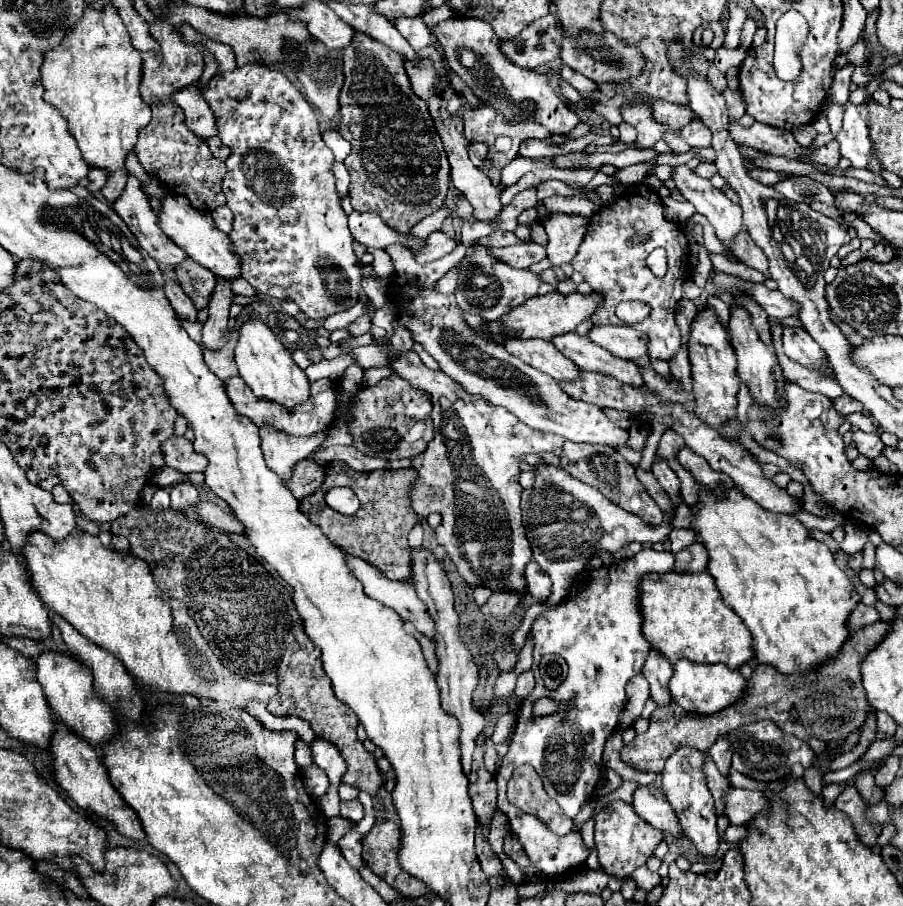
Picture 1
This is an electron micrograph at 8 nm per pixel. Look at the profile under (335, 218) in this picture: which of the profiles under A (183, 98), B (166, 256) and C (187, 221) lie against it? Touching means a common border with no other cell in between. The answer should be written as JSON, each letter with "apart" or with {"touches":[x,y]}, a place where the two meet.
{"A":{"touches":[211,110]},"B":"apart","C":{"touches":[236,253]}}

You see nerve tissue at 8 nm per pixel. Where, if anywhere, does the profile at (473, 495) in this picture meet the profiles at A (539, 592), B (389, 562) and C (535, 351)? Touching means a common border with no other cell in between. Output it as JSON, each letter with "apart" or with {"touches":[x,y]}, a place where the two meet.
{"A":{"touches":[526,578]},"B":{"touches":[411,493]},"C":"apart"}

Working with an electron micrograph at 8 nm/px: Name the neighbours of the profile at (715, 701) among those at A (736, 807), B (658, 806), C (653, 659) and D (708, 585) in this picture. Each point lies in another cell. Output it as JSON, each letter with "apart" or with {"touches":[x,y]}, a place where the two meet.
{"A":"apart","B":"apart","C":{"touches":[667,683]},"D":{"touches":[706,663]}}

